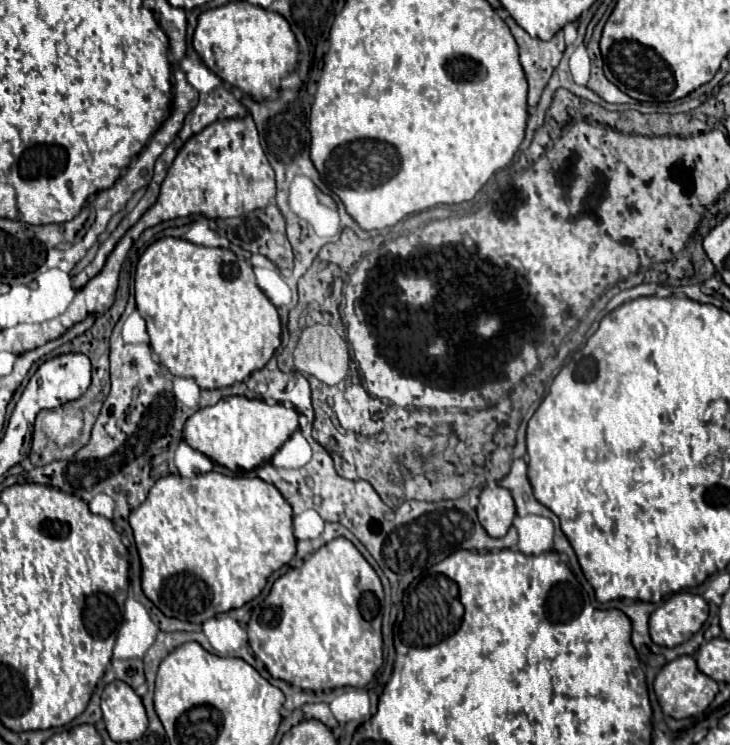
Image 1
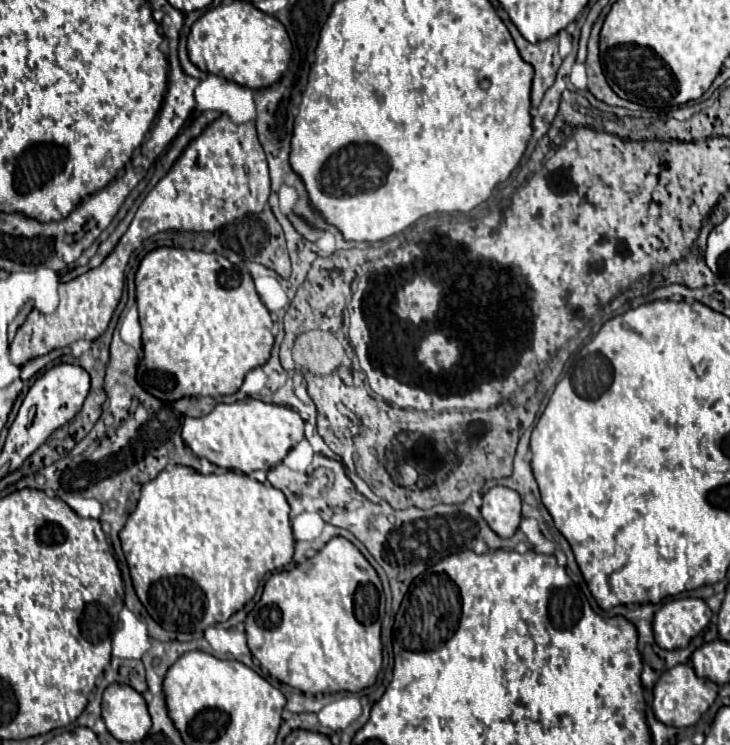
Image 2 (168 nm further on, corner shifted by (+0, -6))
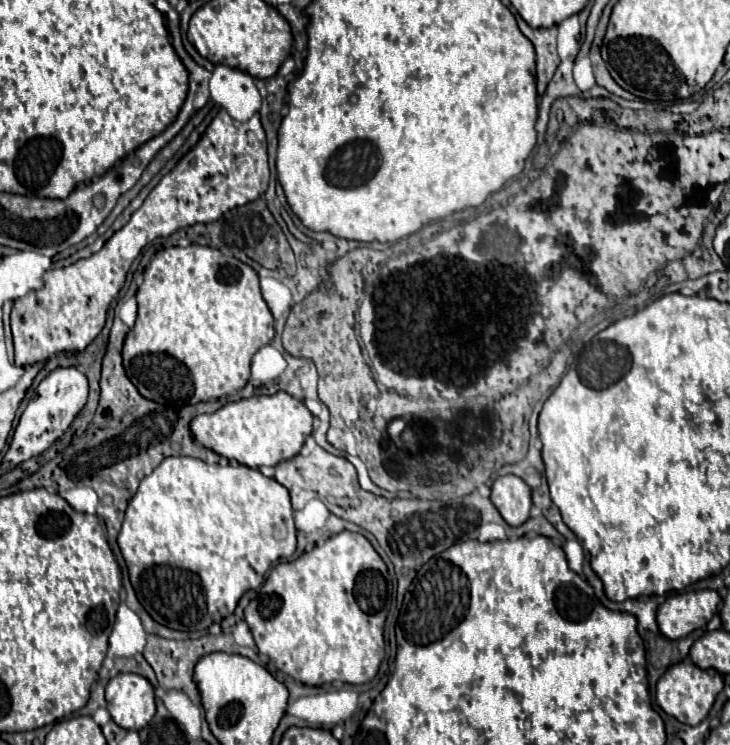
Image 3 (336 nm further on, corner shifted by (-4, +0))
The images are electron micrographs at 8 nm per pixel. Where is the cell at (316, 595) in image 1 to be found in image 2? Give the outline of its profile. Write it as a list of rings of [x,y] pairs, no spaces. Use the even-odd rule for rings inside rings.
[[[337,536],[333,540],[329,540],[325,544],[323,550],[319,550],[311,560],[295,566],[293,570],[283,570],[283,572],[277,572],[277,574],[271,574],[271,578],[265,582],[265,588],[263,588],[263,594],[261,594],[261,600],[257,602],[257,618],[255,618],[255,626],[249,626],[249,622],[245,622],[245,632],[247,632],[247,646],[253,654],[253,658],[259,660],[259,664],[273,676],[277,678],[279,682],[283,684],[289,684],[297,690],[301,690],[303,694],[319,694],[319,692],[325,692],[325,694],[331,694],[331,692],[361,692],[365,688],[369,688],[375,680],[377,680],[377,674],[381,670],[381,616],[379,616],[379,610],[381,610],[381,602],[383,602],[383,588],[381,588],[381,580],[377,576],[377,572],[373,570],[373,566],[365,560],[365,556],[345,538]]]

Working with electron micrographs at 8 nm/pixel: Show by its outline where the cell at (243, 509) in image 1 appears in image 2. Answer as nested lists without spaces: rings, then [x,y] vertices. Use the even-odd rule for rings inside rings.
[[[167,466],[155,480],[143,484],[141,488],[141,498],[139,504],[135,508],[135,512],[127,518],[125,528],[119,534],[121,544],[123,544],[123,552],[131,570],[131,578],[133,578],[133,586],[135,592],[139,596],[139,600],[143,602],[143,606],[147,608],[147,612],[151,614],[151,618],[161,624],[165,630],[177,630],[177,632],[203,632],[205,628],[225,622],[229,620],[231,614],[235,614],[237,610],[241,610],[257,592],[259,582],[273,570],[279,570],[283,566],[287,566],[293,558],[293,532],[291,532],[291,520],[289,520],[289,504],[285,500],[285,494],[269,484],[261,484],[245,474],[235,474],[235,472],[225,472],[225,474],[199,474],[187,466]]]

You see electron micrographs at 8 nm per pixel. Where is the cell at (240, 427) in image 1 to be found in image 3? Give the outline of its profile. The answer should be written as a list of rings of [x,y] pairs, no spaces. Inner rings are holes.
[[[287,392],[231,402],[221,410],[213,414],[201,414],[191,422],[191,432],[203,446],[249,468],[275,466],[281,460],[297,456],[311,430],[313,414],[301,400]]]

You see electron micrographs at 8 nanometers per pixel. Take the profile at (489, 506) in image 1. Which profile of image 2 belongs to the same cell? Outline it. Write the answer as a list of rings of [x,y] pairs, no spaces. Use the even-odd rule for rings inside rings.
[[[493,486],[483,494],[481,516],[497,536],[511,538],[521,522],[519,494],[505,486]]]

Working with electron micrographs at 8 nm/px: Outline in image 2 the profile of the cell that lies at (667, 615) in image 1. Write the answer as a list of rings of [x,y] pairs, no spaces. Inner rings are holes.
[[[675,598],[665,602],[653,620],[653,634],[659,648],[679,650],[709,624],[711,610],[701,598]]]

